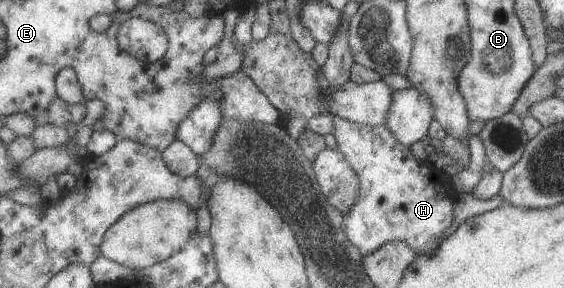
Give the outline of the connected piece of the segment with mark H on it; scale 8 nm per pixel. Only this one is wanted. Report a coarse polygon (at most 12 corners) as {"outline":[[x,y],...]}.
{"outline":[[333,116],[361,194],[343,230],[362,255],[433,253],[451,177],[385,125]]}

